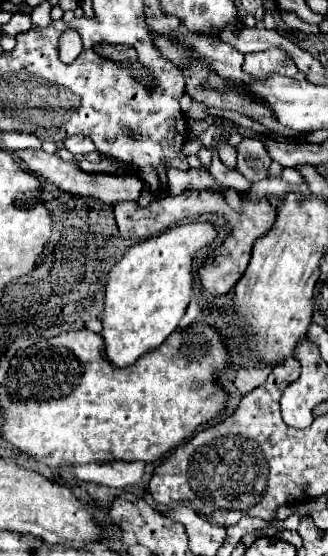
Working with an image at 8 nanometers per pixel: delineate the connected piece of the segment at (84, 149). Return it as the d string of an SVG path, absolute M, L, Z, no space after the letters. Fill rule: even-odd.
M68 136L68 138L64 140L64 146L66 146L68 152L72 152L72 154L82 154L82 156L94 150L92 140L90 140L90 138L84 138L84 136Z

